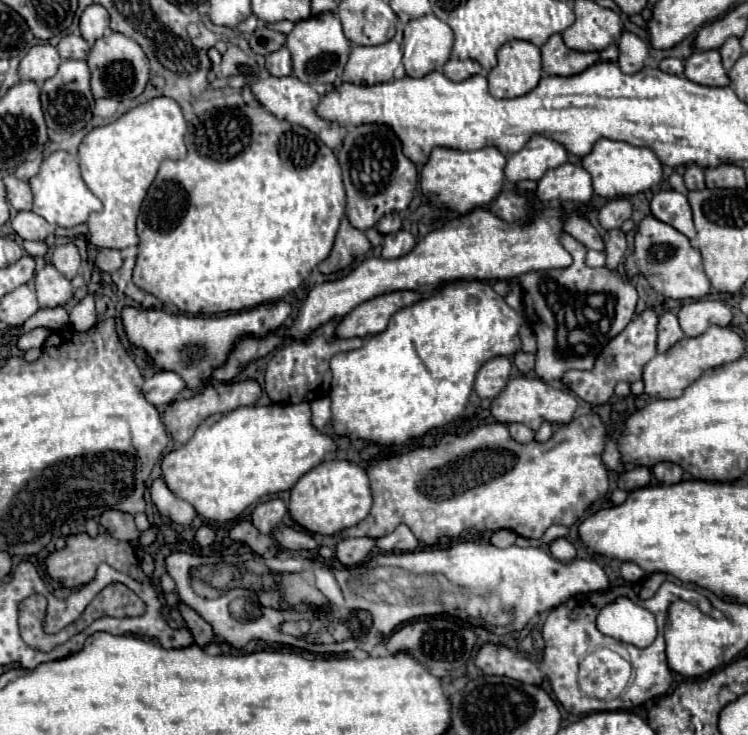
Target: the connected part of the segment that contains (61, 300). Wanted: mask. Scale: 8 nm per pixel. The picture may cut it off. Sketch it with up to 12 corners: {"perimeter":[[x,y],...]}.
{"perimeter":[[51,264],[35,274],[41,308],[73,298],[71,282]]}

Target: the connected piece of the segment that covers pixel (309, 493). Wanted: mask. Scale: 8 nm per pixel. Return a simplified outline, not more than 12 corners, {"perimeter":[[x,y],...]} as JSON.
{"perimeter":[[321,462],[291,488],[289,514],[313,534],[367,518],[365,470]]}

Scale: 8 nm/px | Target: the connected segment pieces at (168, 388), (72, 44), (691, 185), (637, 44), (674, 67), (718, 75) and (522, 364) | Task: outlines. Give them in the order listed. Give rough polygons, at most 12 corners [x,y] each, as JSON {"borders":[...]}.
{"borders":[[[157,372],[143,382],[149,404],[169,404],[185,382],[175,372]],[[83,36],[61,38],[57,50],[63,60],[87,60],[89,44]],[[689,164],[685,174],[687,190],[703,190],[703,168]],[[633,32],[619,40],[619,66],[625,74],[643,68],[649,48]],[[663,58],[659,68],[663,72],[681,76],[683,60]],[[717,50],[693,52],[685,76],[703,86],[729,86]],[[517,352],[513,362],[521,374],[529,374],[535,356]]]}

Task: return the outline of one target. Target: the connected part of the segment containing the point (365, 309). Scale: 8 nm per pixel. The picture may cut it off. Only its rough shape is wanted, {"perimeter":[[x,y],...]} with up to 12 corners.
{"perimeter":[[389,292],[353,308],[335,338],[365,338],[419,300],[417,292]]}

